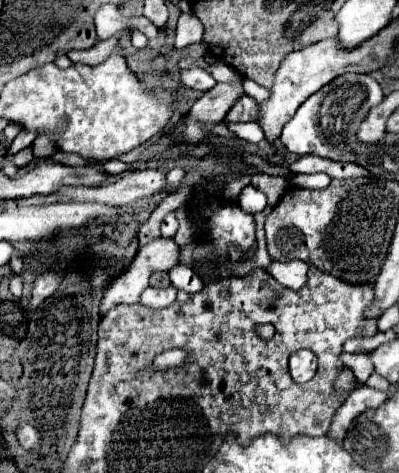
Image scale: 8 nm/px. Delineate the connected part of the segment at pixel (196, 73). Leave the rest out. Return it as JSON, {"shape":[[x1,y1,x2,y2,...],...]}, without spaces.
{"shape":[[189,68,189,70,183,70,181,72,181,82,191,88,191,90,201,90,201,92,207,92,211,90,217,82,213,80,213,76,201,68]]}

